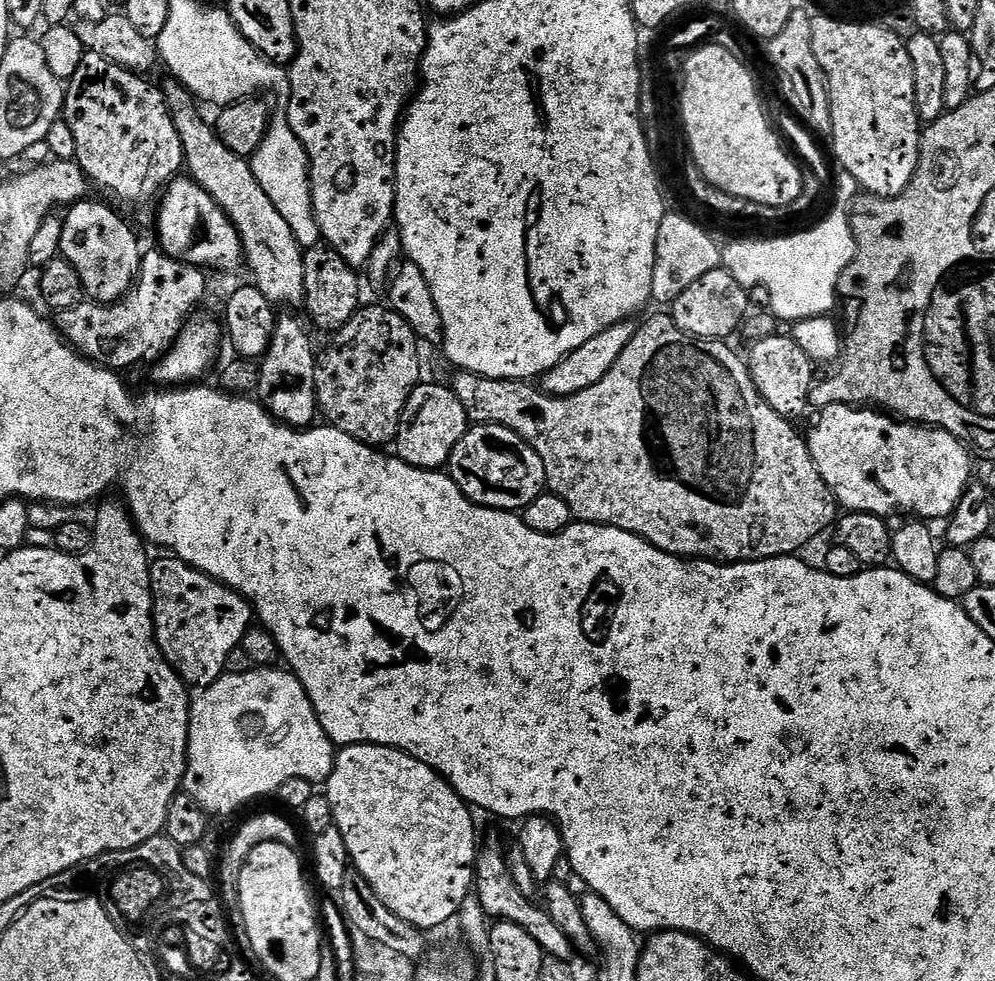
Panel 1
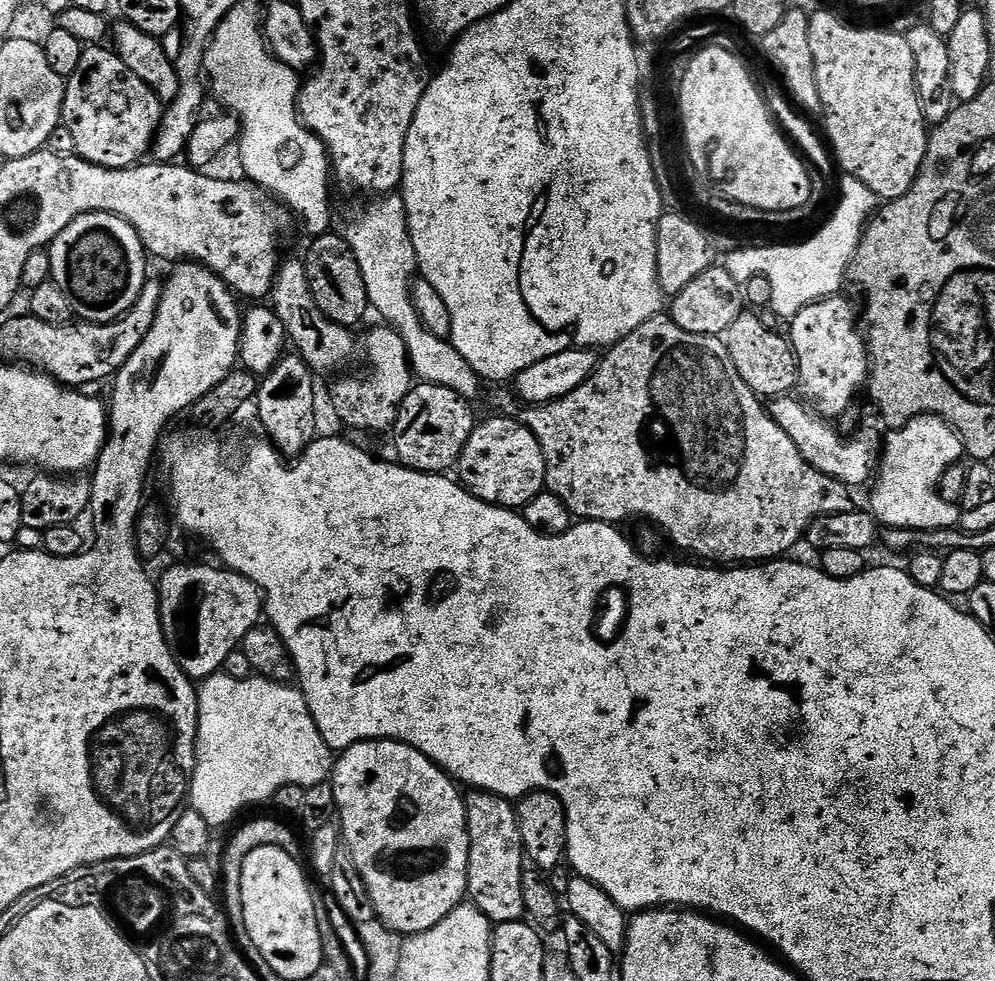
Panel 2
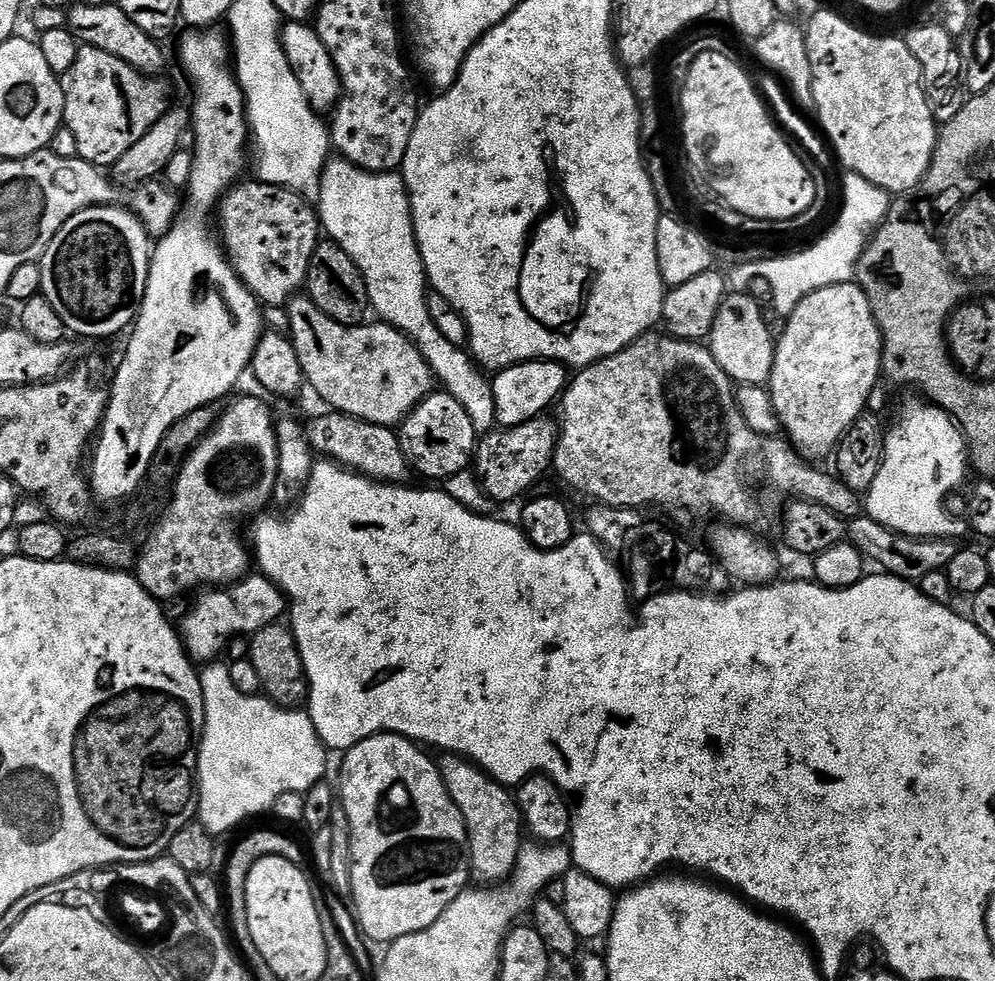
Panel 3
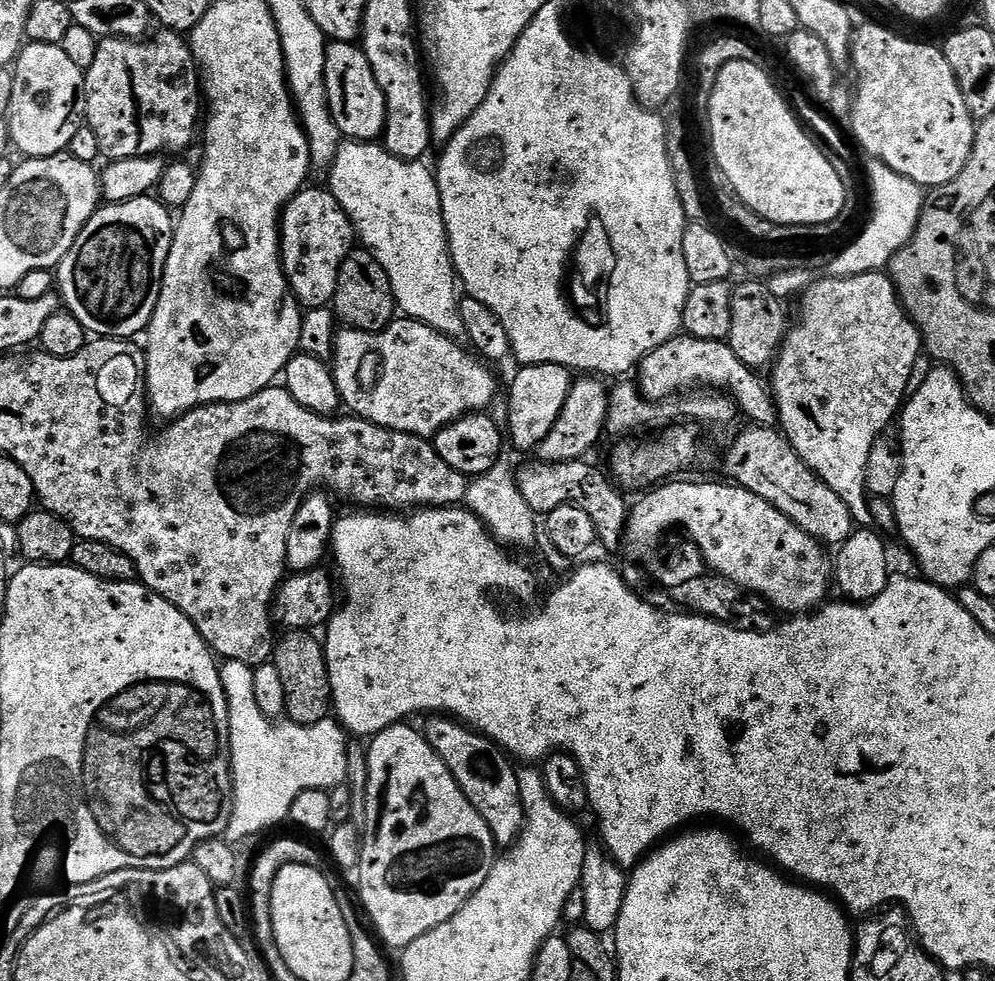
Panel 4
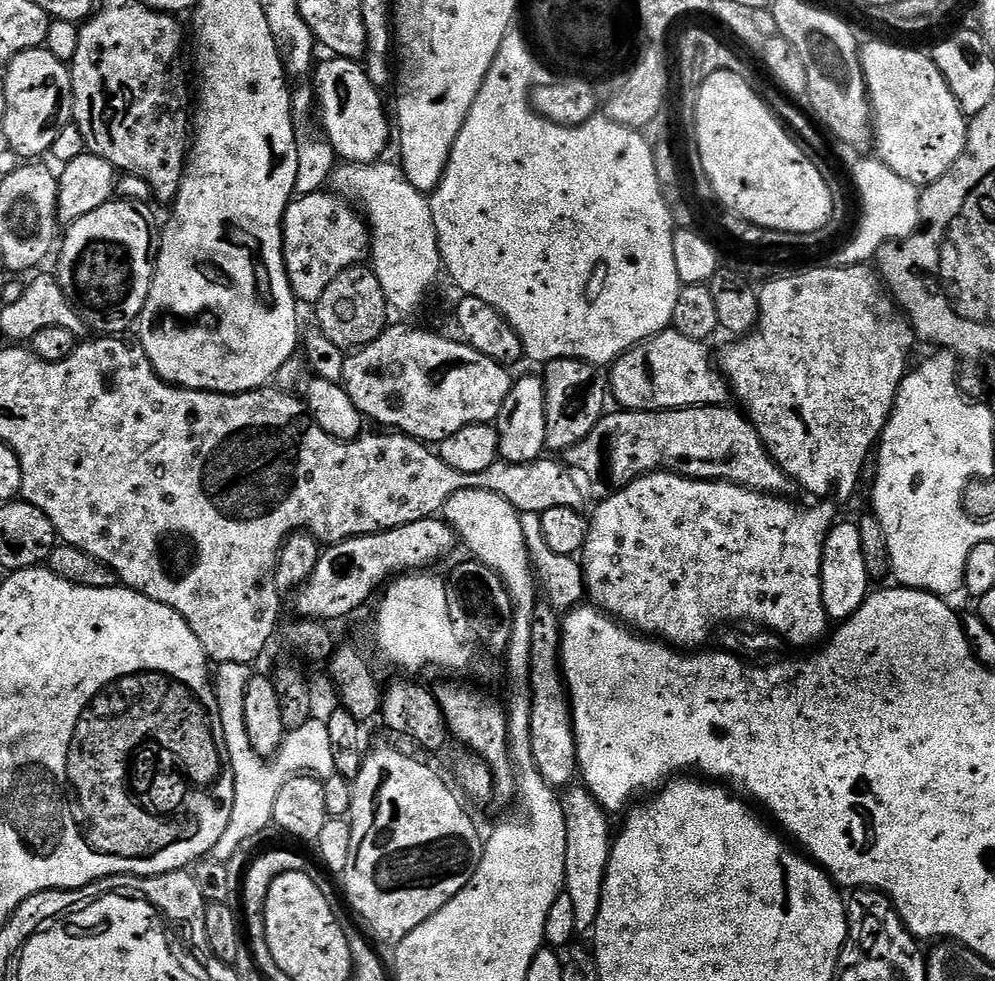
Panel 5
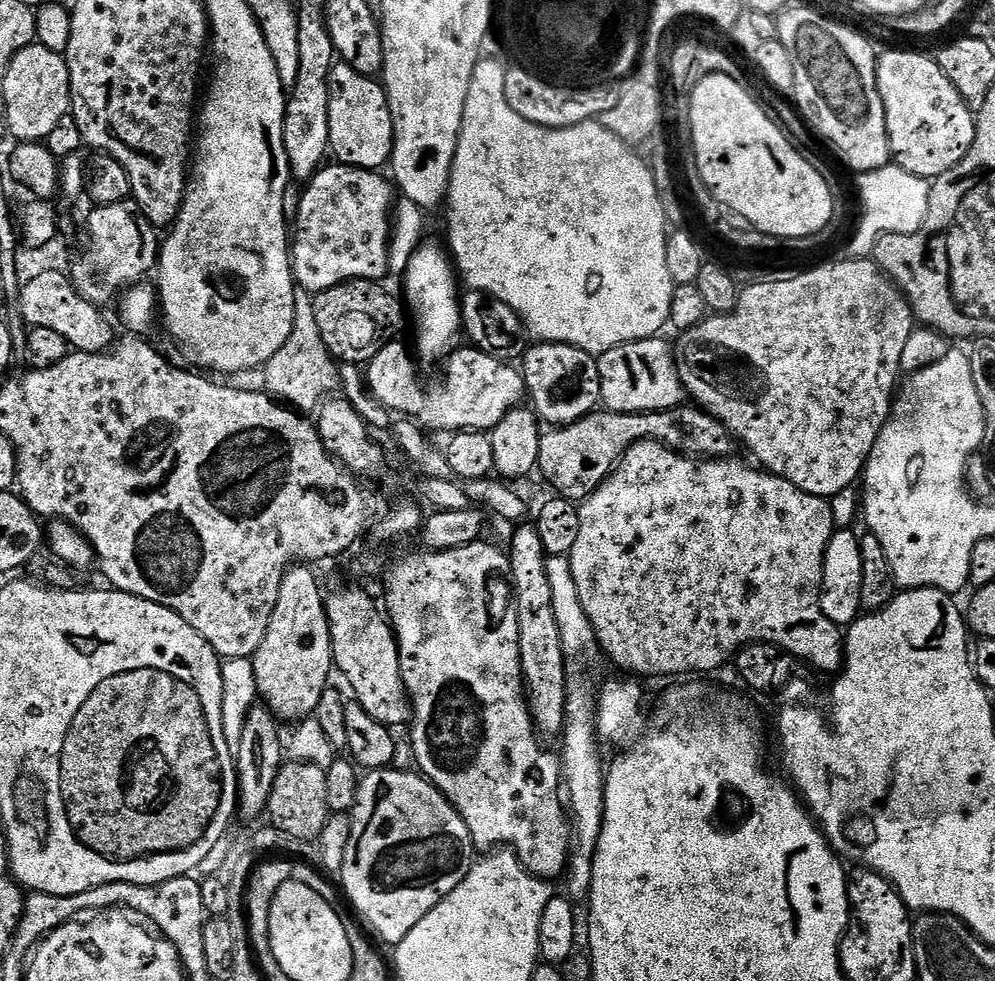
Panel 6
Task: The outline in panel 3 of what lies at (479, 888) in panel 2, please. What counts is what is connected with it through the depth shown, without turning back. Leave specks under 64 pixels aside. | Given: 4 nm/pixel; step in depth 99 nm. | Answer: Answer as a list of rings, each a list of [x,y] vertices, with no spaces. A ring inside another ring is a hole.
[[[452,758],[452,768],[439,765],[440,773],[444,776],[444,785],[449,794],[454,798],[458,810],[462,810],[462,818],[466,822],[466,834],[468,835],[468,863],[473,877],[476,876],[481,885],[496,886],[507,881],[516,869],[518,854],[522,847],[520,832],[522,833],[522,817],[517,797],[505,785],[493,780],[487,772],[483,772],[479,766],[463,758]]]

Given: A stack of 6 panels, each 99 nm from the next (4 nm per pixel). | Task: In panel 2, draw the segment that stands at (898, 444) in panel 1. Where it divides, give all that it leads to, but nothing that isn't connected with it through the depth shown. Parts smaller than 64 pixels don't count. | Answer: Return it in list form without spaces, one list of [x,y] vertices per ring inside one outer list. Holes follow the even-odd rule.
[[[792,394],[775,397],[767,405],[767,409],[774,418],[774,422],[778,422],[778,426],[782,426],[782,430],[786,430],[786,434],[792,439],[794,446],[798,446],[798,454],[802,454],[804,461],[810,466],[814,466],[814,470],[849,486],[866,483],[868,475],[870,475],[870,480],[874,472],[871,446],[864,440],[844,440],[843,434],[835,432],[828,425],[831,423],[827,419],[816,415],[799,399],[796,401],[794,397],[795,395]]]

